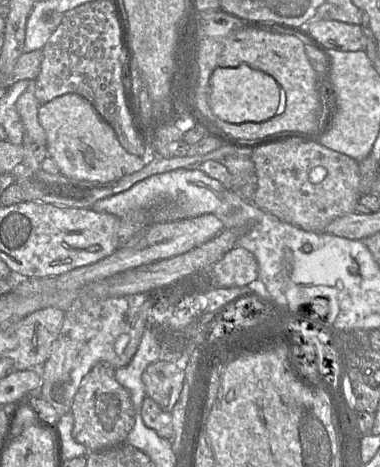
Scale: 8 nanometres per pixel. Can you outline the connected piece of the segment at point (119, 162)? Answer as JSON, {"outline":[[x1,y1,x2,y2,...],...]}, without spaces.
{"outline":[[67,93,42,104,38,122,46,133,46,150,59,174,74,180,107,183,141,170,147,158,128,153,112,127,82,96]]}

